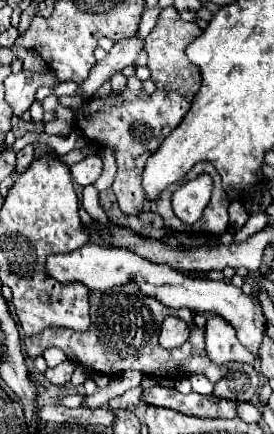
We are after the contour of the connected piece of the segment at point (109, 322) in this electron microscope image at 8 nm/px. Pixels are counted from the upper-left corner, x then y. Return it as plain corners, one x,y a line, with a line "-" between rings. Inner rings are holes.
129,281
129,285
121,289
121,293
119,293
121,297
103,297
103,295
93,297
93,295
95,295
95,291
89,291
91,327
87,333
75,333
65,327
57,327
51,331
49,337
47,337
47,333
43,333
39,337
25,339
23,345
25,345
27,355
31,359
35,359
37,355
43,353
43,349
59,347
65,351
69,361
79,363
79,365
83,365
91,371
103,373
103,375
117,375
121,371
135,369
143,375
151,375
151,377
181,379
181,377
189,377
193,373
203,373
203,375
207,375
207,379
211,383
217,383
227,373
227,365
217,367
217,365
209,363
209,357
205,355
205,331
195,327
193,315
189,309
165,307
157,299
143,295
133,281
-
167,315
175,315
189,325
191,337
183,343
183,347
163,349
159,345
157,331
161,329
161,323

